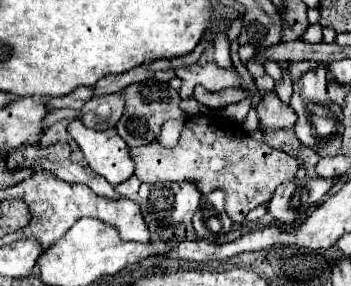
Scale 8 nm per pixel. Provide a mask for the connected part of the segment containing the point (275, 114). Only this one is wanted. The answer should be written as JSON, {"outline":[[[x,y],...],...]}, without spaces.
{"outline":[[[273,92],[263,96],[263,100],[257,106],[257,114],[259,114],[259,124],[267,130],[293,128],[297,122],[295,112],[287,104],[283,104]]]}

